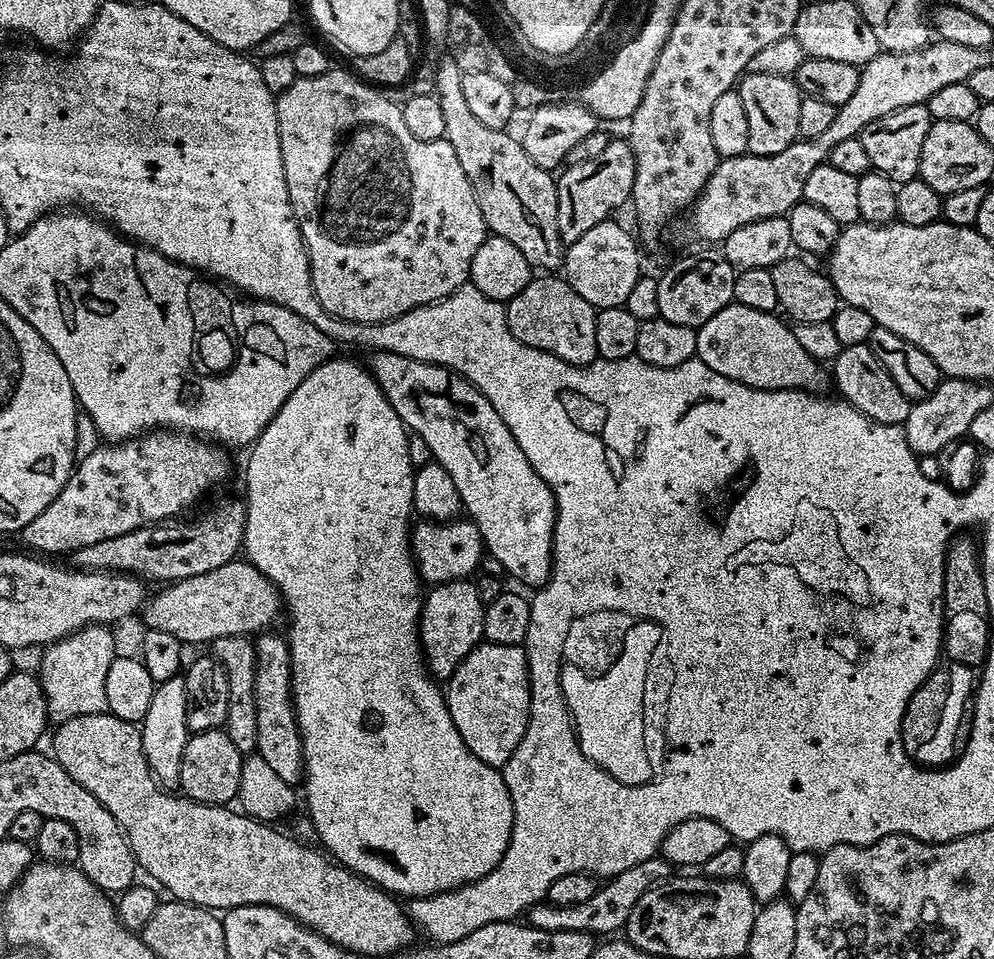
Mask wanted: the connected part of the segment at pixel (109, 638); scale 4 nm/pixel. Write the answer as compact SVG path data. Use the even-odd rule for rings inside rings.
M88 625L47 645L43 652L38 679L45 695L48 720L53 725L65 724L70 718L103 715L107 711L106 675L117 657L111 627Z

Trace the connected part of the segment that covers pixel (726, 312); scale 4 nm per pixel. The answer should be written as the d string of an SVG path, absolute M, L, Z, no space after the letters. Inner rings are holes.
M735 302L726 305L710 322L706 322L696 333L696 356L710 370L742 382L751 388L762 390L786 390L799 388L819 393L826 384L826 376L820 373L821 365L805 351L791 327L779 315L750 310Z

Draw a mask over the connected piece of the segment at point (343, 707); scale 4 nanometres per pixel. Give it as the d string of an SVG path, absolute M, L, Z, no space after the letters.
M333 358L315 368L300 383L298 390L286 398L278 414L274 414L256 443L251 445L246 495L248 517L244 523L242 552L248 563L262 570L262 574L276 584L286 609L286 620L288 616L286 639L292 655L292 705L304 747L302 796L308 799L312 828L325 844L323 847L327 855L337 864L343 864L397 898L437 896L439 892L461 888L463 884L490 874L490 870L502 862L502 854L506 854L512 837L514 806L510 802L510 790L504 781L503 771L482 762L482 758L478 758L470 746L462 742L462 734L458 734L458 726L454 726L454 718L450 718L445 693L429 672L424 649L420 647L422 581L410 547L410 525L414 520L414 469L408 453L410 433L367 367L363 363L340 359Z

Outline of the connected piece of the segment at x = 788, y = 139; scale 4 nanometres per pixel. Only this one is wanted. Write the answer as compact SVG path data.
M748 72L739 81L738 91L746 109L746 119L750 125L748 152L751 155L779 154L781 150L786 150L786 146L790 146L800 136L798 106L802 99L802 93L793 77Z

